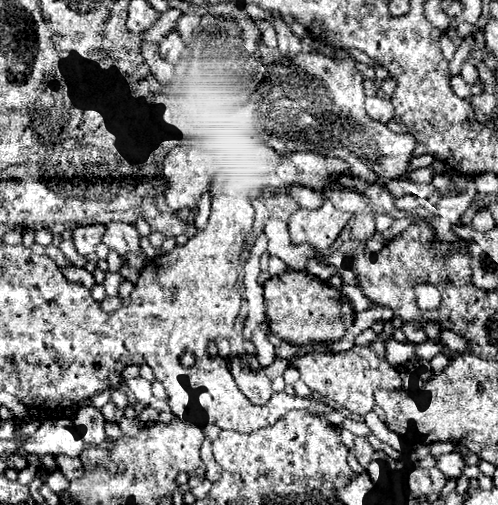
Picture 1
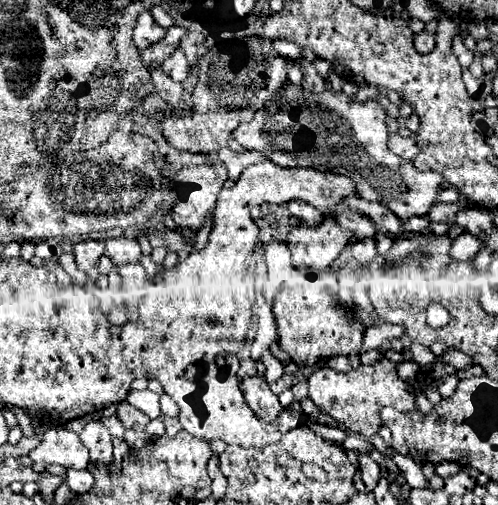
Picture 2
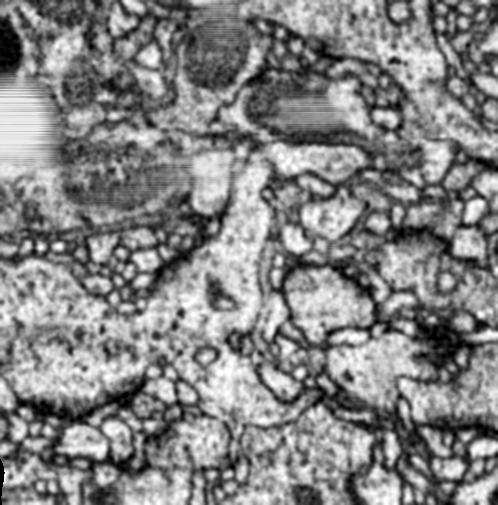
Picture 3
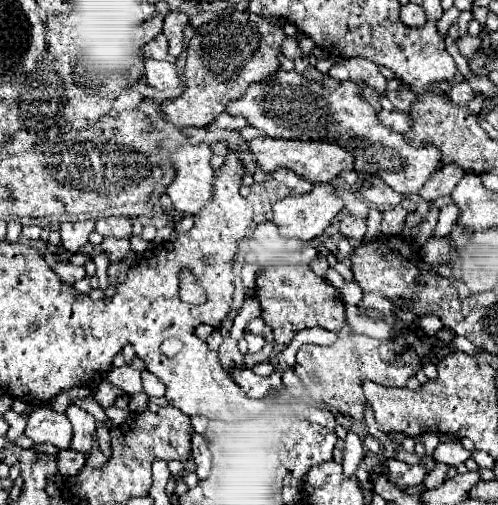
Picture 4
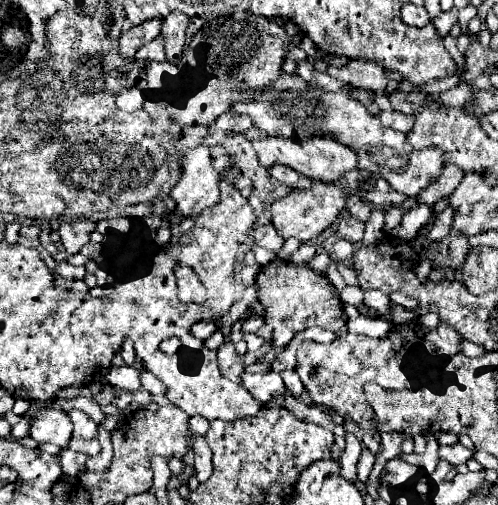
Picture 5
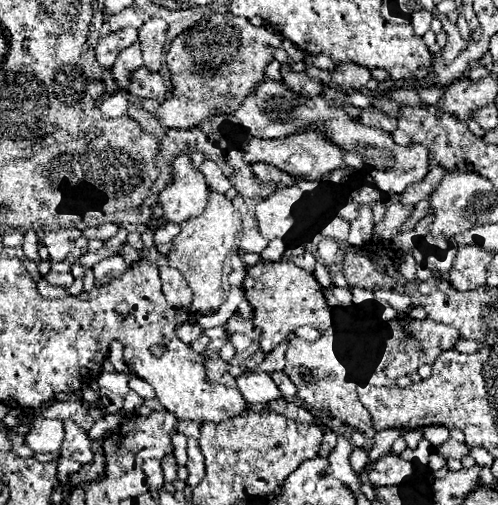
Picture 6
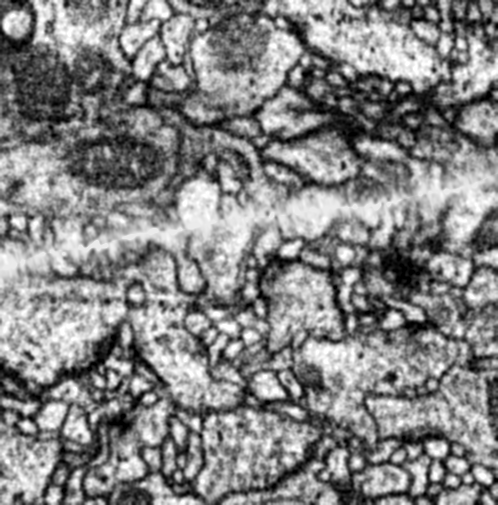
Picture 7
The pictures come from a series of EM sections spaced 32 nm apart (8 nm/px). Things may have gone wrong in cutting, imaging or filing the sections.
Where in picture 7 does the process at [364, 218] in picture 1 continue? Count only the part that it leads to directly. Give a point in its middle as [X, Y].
[353, 234]

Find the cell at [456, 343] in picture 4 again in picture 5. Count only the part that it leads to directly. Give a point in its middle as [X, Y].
[468, 348]

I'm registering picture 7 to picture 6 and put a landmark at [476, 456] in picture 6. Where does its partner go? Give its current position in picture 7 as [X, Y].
[475, 473]

